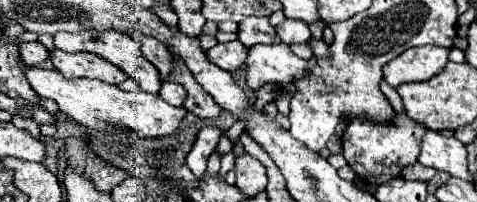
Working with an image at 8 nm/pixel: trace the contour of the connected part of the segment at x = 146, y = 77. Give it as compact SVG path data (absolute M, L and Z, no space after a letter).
M79 31L79 33L57 33L55 35L55 47L61 51L93 51L95 55L107 59L109 63L117 65L119 69L123 69L129 77L137 79L141 89L147 93L159 93L161 89L161 79L159 79L159 71L143 57L141 53L141 45L137 43L137 39L129 33L91 33L91 31Z

